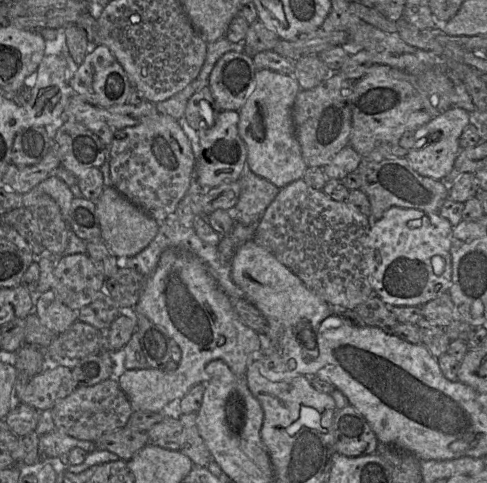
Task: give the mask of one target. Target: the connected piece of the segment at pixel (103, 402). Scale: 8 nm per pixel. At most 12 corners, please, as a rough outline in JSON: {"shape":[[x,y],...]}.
{"shape":[[115,379],[78,387],[51,410],[58,431],[92,442],[133,413]]}

